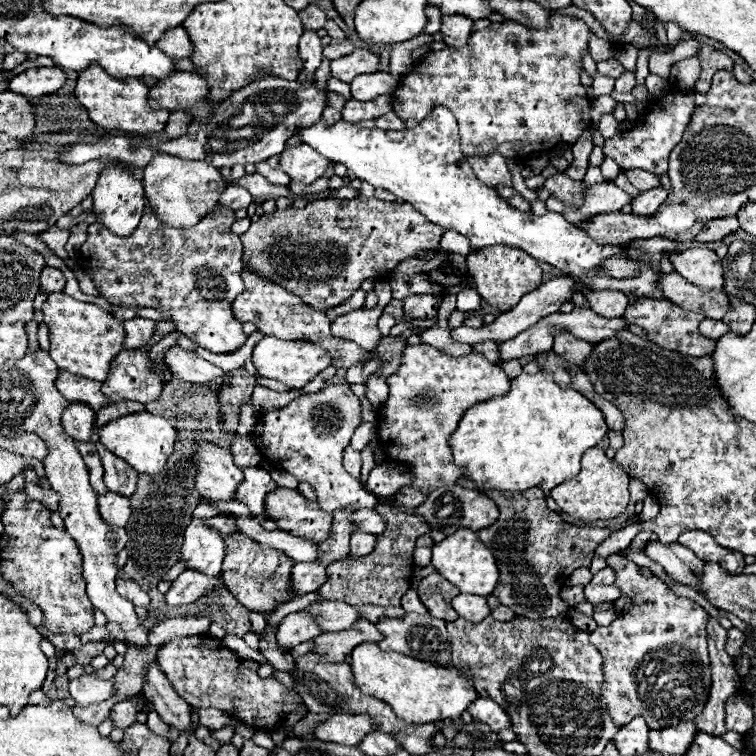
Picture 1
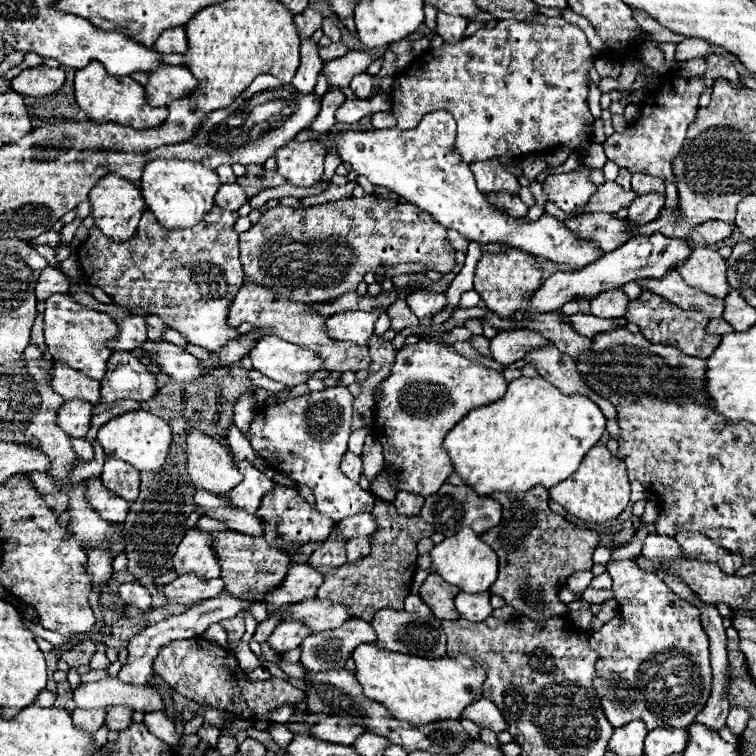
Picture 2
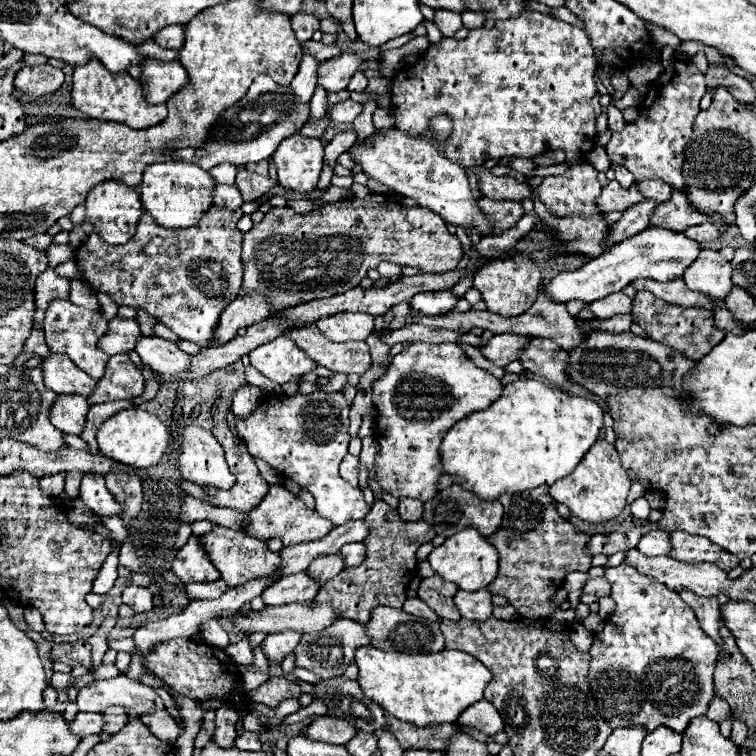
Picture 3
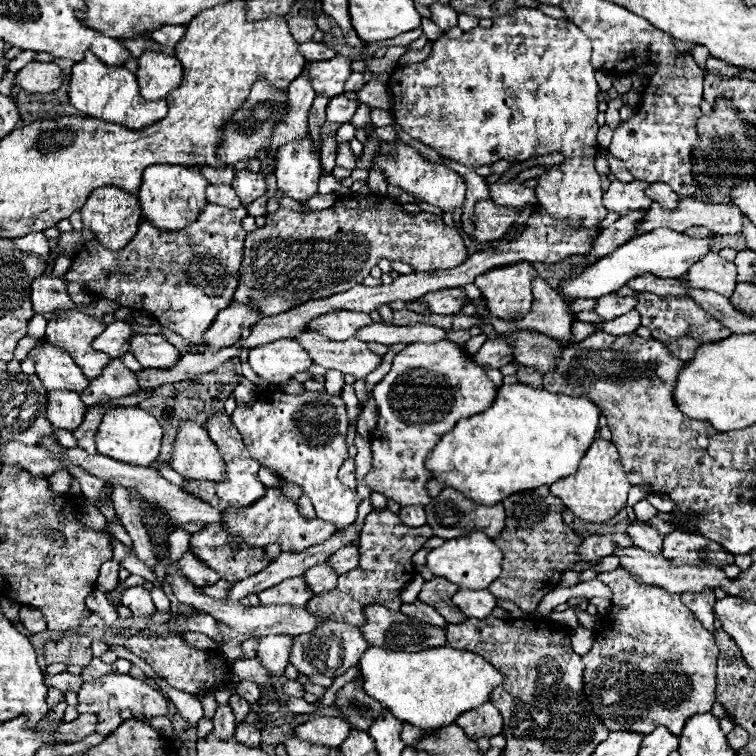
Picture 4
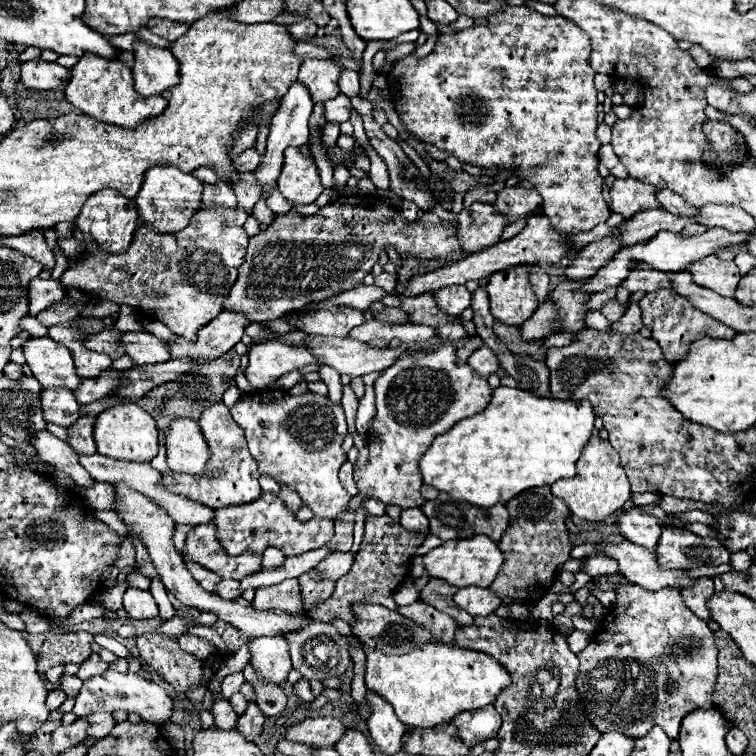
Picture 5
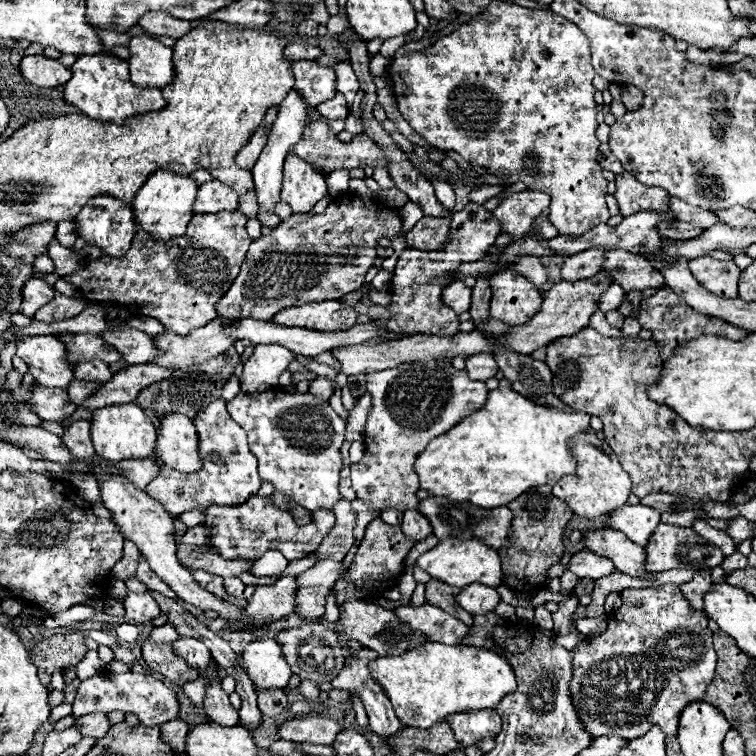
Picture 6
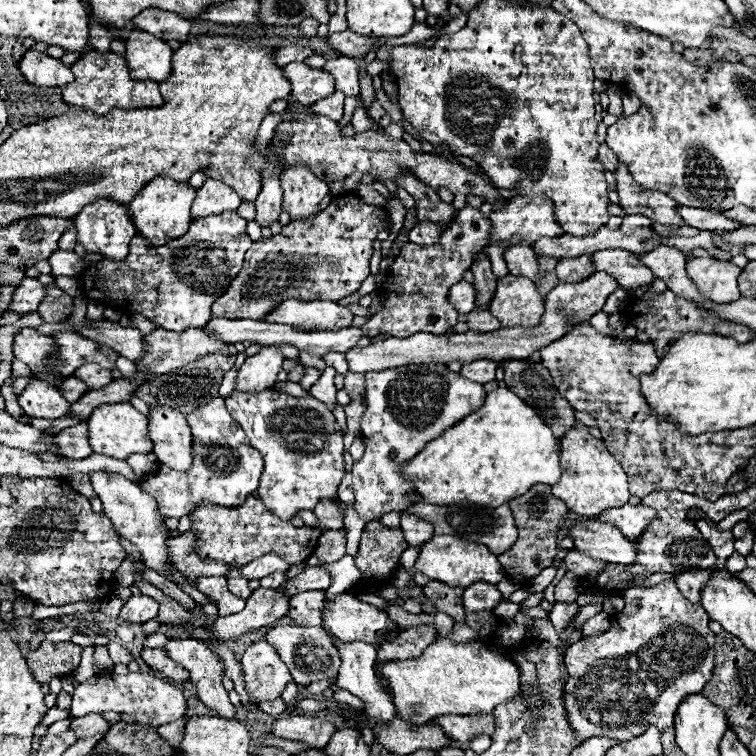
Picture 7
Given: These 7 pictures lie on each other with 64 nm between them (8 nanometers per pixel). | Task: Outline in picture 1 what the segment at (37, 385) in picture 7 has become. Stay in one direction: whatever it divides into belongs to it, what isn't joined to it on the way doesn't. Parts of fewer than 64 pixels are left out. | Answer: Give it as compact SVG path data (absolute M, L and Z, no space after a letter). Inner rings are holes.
M70 402L70 406L62 414L62 428L74 440L90 440L96 412L84 402Z

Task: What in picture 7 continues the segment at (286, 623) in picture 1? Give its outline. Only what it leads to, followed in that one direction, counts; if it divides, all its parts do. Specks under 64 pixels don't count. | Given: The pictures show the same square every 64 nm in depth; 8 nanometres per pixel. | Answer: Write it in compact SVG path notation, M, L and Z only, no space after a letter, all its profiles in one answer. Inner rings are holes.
M264 640L254 642L242 656L244 686L252 704L276 700L292 680L278 652Z

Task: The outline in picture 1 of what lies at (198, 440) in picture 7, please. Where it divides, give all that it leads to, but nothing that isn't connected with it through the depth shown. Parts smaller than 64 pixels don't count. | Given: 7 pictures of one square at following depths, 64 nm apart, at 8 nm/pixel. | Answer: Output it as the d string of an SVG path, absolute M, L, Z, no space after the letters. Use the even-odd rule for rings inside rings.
M242 468L244 482L236 490L236 502L242 502L250 508L252 516L264 512L264 498L278 486L272 482L270 474L262 468Z

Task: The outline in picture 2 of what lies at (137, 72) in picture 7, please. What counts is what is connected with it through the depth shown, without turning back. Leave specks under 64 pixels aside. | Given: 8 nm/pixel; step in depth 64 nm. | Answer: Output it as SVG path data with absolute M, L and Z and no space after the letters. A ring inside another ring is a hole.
M184 66L160 68L160 72L148 72L146 100L150 106L168 106L172 100L188 96L196 84L196 78Z

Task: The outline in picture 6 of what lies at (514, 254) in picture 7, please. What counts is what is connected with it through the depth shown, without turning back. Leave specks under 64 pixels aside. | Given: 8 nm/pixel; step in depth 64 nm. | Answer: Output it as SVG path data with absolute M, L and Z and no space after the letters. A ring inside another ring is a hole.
M520 256L520 260L514 260L514 264L510 264L508 268L528 278L536 288L540 288L546 282L546 270L540 264L540 260L536 260L536 256Z

